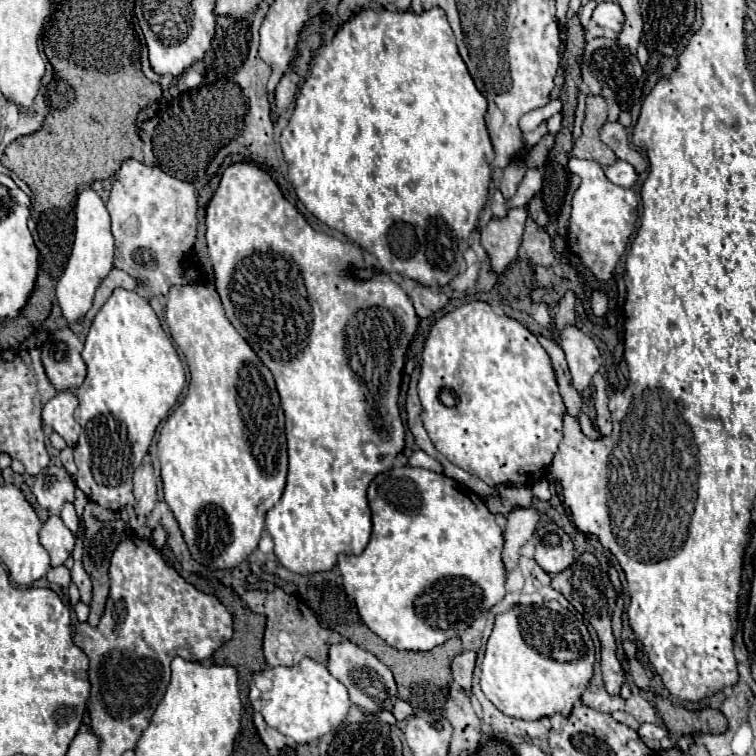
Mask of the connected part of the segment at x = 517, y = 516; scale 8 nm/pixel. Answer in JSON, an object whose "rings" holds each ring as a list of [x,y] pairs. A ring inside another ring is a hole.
{"rings":[[[519,507],[513,509],[511,515],[507,515],[503,529],[503,539],[505,539],[503,563],[507,573],[511,573],[519,565],[519,549],[533,537],[539,519],[541,513],[535,507]]]}

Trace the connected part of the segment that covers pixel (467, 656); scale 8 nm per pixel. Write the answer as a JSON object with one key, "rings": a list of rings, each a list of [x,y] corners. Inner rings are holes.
{"rings":[[[463,651],[461,655],[457,655],[451,663],[451,671],[453,671],[453,679],[459,687],[463,687],[465,691],[471,689],[471,677],[473,677],[473,667],[475,667],[475,651]]]}

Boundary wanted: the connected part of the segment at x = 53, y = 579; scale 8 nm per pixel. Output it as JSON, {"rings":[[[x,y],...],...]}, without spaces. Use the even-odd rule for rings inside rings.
{"rings":[[[65,565],[53,567],[53,569],[47,573],[47,579],[49,579],[49,583],[55,583],[55,585],[59,585],[59,587],[69,587],[69,585],[71,585],[69,569],[67,569]]]}

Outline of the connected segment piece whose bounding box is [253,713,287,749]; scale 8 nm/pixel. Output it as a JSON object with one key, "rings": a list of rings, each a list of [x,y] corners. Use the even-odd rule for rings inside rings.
{"rings":[[[255,713],[253,723],[255,723],[257,731],[259,731],[261,741],[263,741],[269,749],[283,749],[283,747],[287,745],[287,737],[285,737],[285,735],[281,735],[279,731],[275,731],[273,727],[269,727],[269,725],[265,723],[265,719],[263,719],[259,713]]]}

